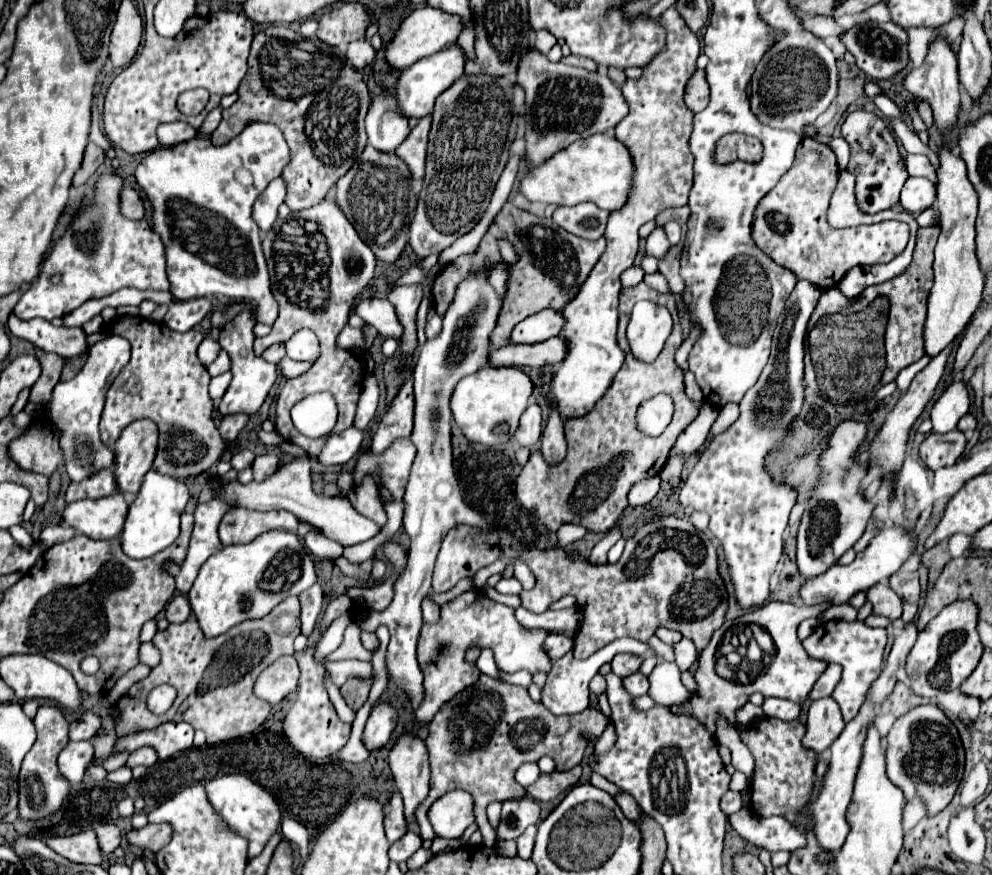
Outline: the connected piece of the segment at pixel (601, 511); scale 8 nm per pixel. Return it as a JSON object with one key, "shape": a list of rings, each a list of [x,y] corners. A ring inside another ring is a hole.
{"shape":[[[640,282],[634,288],[624,288],[620,292],[620,322],[618,322],[618,346],[628,348],[626,340],[626,324],[632,312],[632,306],[638,300],[652,300],[658,304],[668,306],[670,314],[674,316],[674,330],[668,336],[664,350],[656,358],[654,364],[642,364],[628,358],[622,370],[612,380],[606,394],[594,404],[590,412],[584,416],[574,416],[566,420],[566,440],[568,440],[568,454],[560,464],[546,464],[542,452],[536,450],[528,464],[522,468],[516,480],[516,496],[526,510],[536,514],[536,518],[556,532],[560,524],[580,524],[588,530],[590,526],[596,528],[610,528],[622,510],[628,506],[628,490],[642,480],[649,470],[660,470],[662,460],[654,454],[668,454],[678,438],[678,434],[698,416],[698,404],[694,404],[684,392],[684,372],[674,362],[674,354],[682,344],[682,330],[678,324],[678,310],[672,294],[660,294]],[[658,392],[668,392],[674,400],[676,412],[668,428],[658,438],[648,438],[636,428],[636,410],[640,402],[656,396]]]}

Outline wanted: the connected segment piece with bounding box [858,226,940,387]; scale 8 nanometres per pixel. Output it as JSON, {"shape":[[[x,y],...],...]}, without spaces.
{"shape":[[[928,226],[928,228],[918,228],[916,236],[916,250],[914,250],[914,260],[902,272],[890,282],[872,285],[866,288],[858,298],[864,298],[864,304],[870,304],[879,296],[885,296],[890,302],[890,314],[888,317],[888,328],[886,328],[886,368],[877,387],[884,386],[892,380],[896,380],[898,372],[914,362],[918,362],[924,356],[924,320],[926,320],[926,302],[928,294],[932,288],[932,260],[934,260],[934,246],[938,240],[940,228],[938,226]]]}

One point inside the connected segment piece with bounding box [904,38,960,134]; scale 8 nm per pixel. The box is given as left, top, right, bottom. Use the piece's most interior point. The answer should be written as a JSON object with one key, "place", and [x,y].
{"place":[936,81]}

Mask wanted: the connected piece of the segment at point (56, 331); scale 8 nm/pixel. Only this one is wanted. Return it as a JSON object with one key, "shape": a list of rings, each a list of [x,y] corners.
{"shape":[[[14,312],[8,318],[8,330],[18,338],[36,344],[42,350],[56,352],[68,358],[80,356],[82,352],[86,352],[88,346],[88,336],[82,328],[56,328],[42,318],[20,320]]]}

